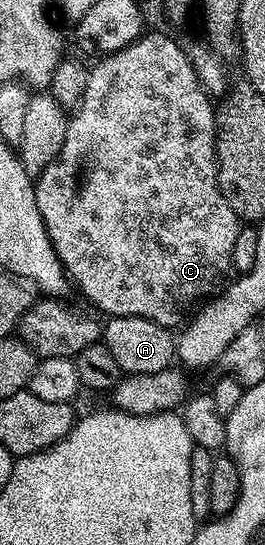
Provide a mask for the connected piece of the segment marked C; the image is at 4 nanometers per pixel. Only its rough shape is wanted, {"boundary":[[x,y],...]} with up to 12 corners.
{"boundary":[[182,45],[90,68],[34,180],[68,280],[171,329],[241,221]]}

